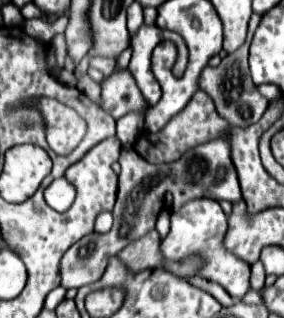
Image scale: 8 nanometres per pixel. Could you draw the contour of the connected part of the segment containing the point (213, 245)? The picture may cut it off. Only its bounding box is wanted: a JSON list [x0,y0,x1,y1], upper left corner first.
[160,198,250,298]

